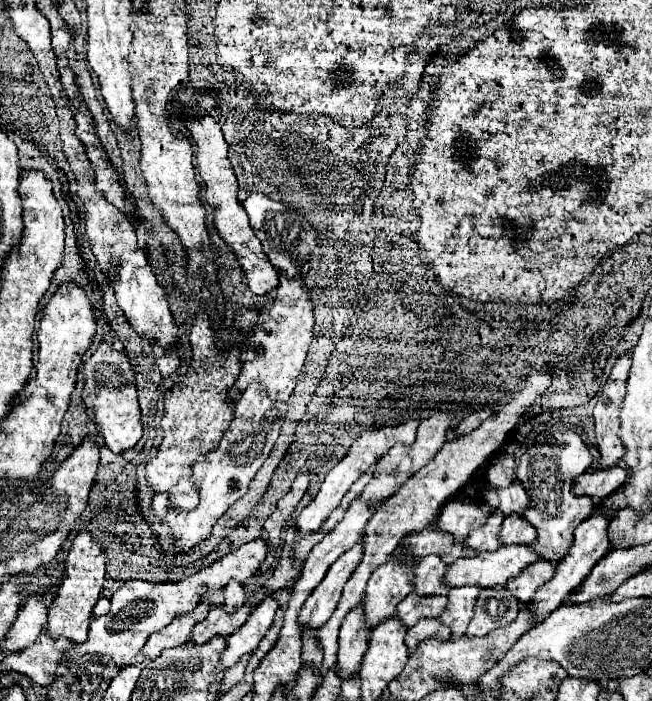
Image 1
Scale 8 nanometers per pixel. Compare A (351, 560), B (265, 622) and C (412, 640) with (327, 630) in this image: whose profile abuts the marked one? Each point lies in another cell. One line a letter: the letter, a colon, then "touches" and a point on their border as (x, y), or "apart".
A: touches (346, 583)
B: apart
C: apart

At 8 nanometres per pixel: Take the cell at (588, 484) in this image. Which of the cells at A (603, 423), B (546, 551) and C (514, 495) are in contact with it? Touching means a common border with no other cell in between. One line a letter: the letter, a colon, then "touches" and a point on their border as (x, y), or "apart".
A: touches (608, 467)
B: touches (581, 494)
C: apart

